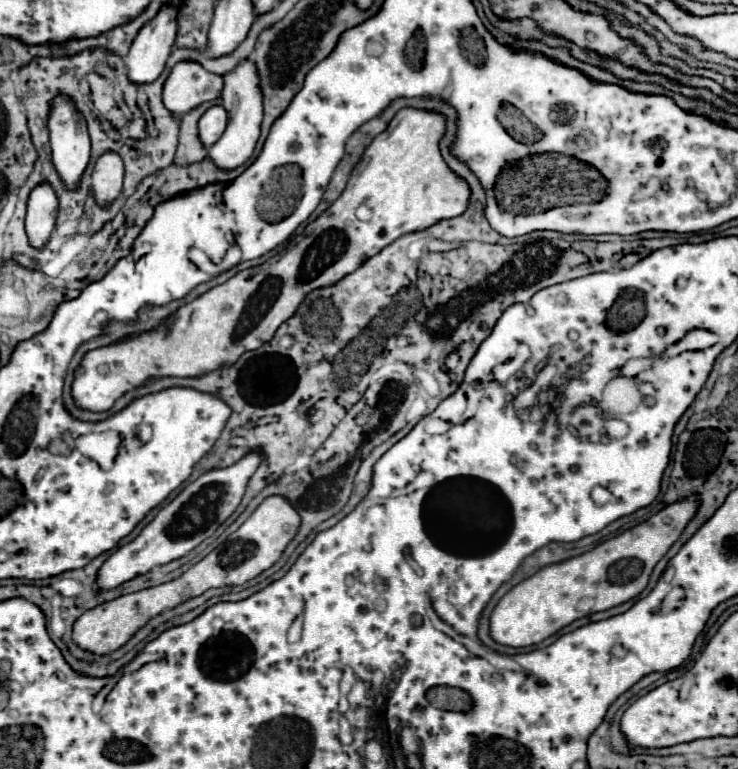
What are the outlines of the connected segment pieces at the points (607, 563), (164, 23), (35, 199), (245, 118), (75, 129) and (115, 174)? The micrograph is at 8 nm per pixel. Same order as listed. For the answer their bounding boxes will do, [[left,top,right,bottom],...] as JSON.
[[490,500,700,648],[126,6,178,82],[26,182,58,248],[208,60,262,168],[48,94,90,188],[92,150,124,206]]

